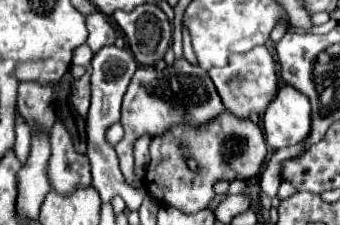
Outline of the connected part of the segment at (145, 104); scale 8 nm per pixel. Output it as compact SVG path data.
M176 58L172 66L164 70L154 68L138 68L128 84L128 90L122 100L122 126L124 138L116 144L116 154L120 158L120 170L126 180L132 184L132 148L134 142L142 136L162 136L174 126L202 126L208 120L216 120L224 110L224 104L208 76L208 72L196 64L190 64L186 58Z

